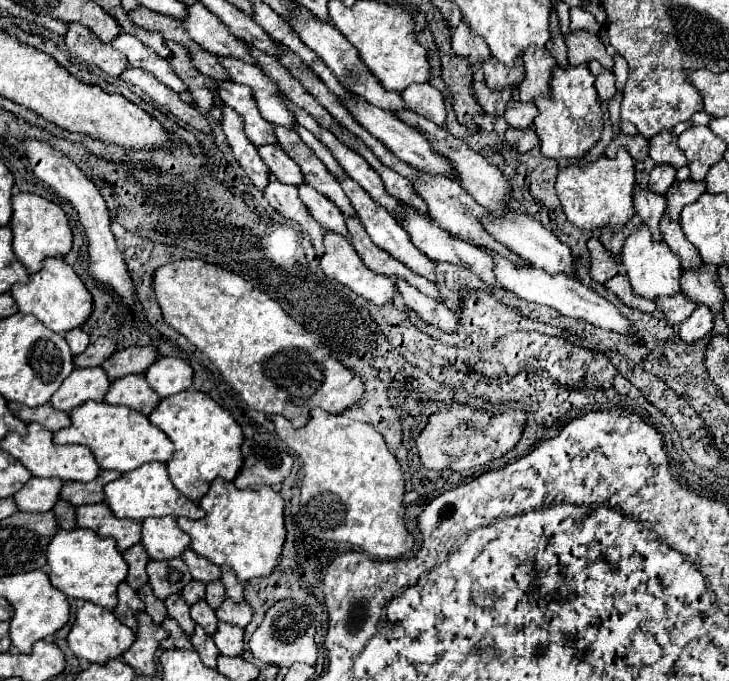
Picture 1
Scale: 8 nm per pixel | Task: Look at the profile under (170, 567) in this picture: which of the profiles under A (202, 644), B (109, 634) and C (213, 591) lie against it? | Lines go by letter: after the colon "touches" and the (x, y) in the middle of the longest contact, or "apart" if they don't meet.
A: apart
B: apart
C: apart

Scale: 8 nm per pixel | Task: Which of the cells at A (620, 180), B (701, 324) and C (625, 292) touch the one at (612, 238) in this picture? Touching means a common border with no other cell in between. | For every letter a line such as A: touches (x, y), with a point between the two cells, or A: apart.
A: touches (617, 231)
B: apart
C: apart

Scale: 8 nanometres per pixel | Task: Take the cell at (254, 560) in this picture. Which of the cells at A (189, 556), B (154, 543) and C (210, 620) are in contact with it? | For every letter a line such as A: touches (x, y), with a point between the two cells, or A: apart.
A: touches (205, 557)
B: touches (184, 532)
C: apart

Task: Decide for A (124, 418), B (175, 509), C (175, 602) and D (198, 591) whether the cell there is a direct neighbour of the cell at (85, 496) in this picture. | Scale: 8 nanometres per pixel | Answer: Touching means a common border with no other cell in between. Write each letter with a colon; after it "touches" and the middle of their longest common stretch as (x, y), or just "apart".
A: touches (112, 469)
B: touches (107, 483)
C: apart
D: apart

